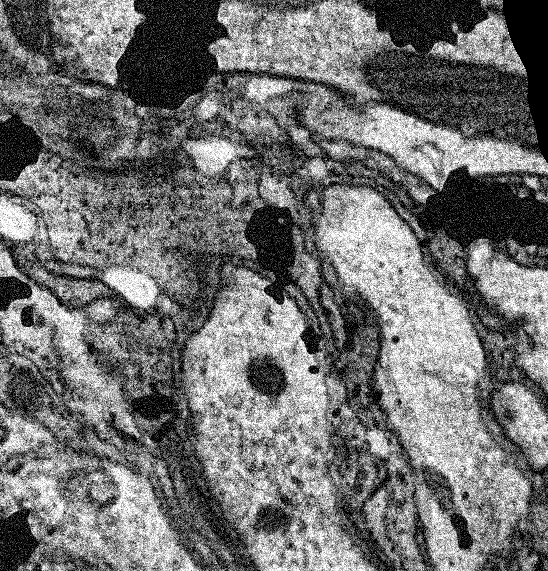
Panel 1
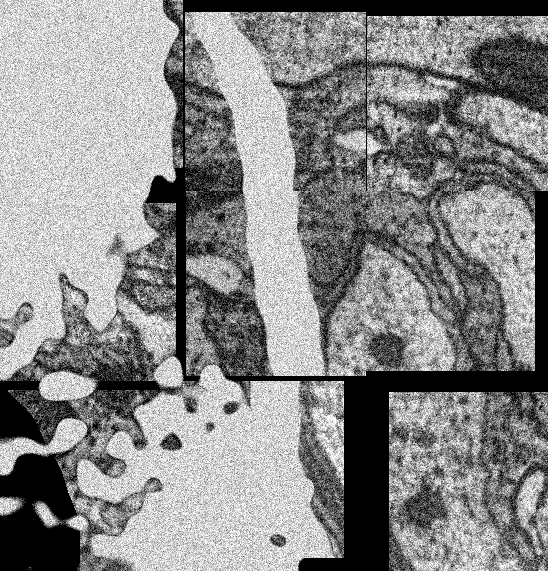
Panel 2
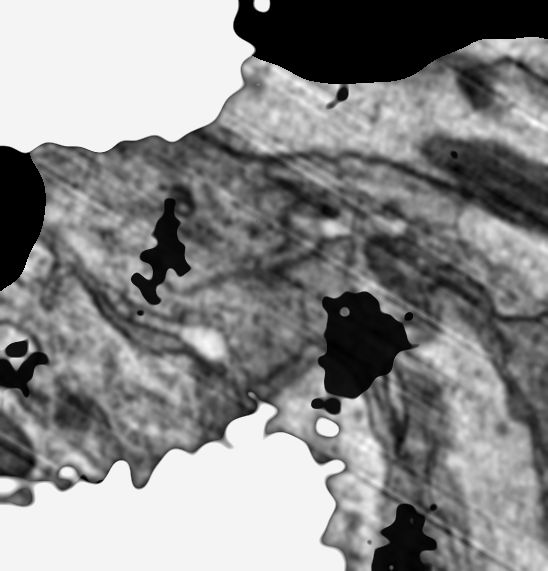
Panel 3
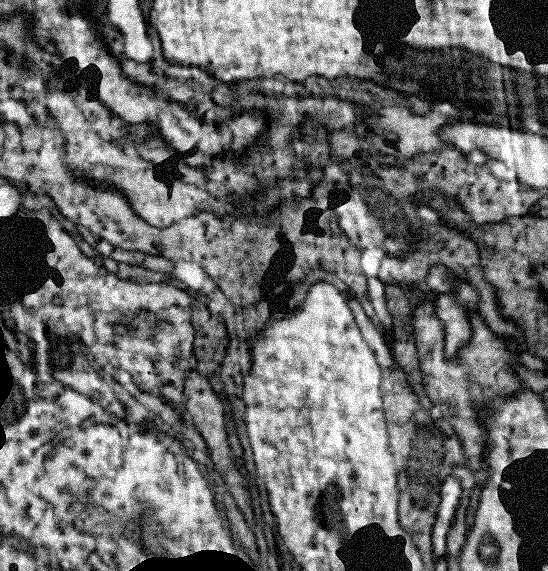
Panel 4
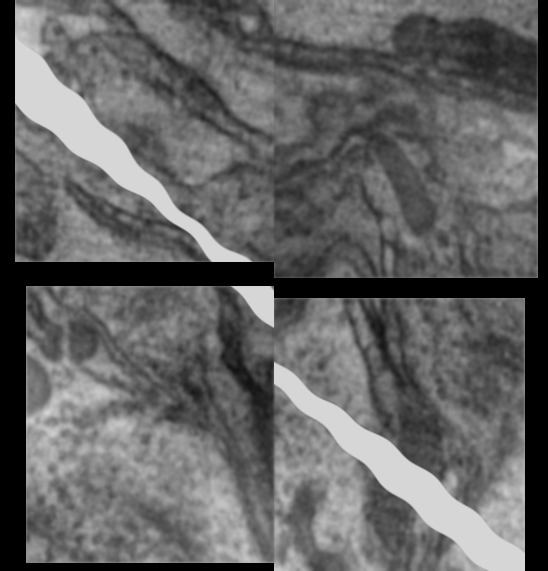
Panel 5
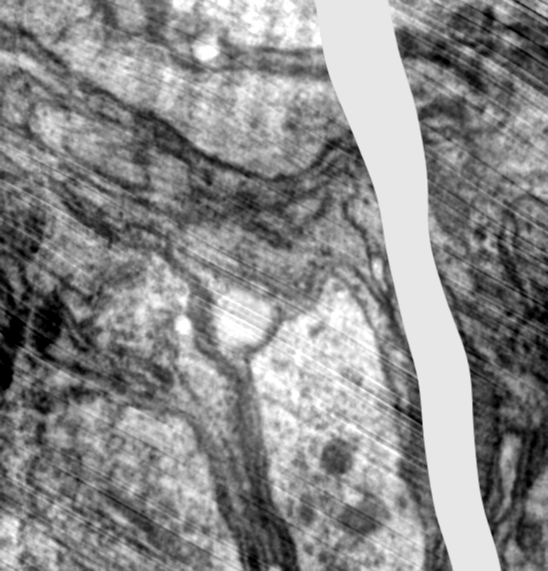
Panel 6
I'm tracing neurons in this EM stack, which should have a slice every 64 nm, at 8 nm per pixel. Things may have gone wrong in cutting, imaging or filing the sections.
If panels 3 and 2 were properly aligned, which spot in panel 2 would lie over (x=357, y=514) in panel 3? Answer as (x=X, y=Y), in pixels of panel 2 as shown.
(x=466, y=417)

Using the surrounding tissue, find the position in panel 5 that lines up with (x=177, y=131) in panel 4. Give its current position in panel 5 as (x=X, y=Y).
(x=225, y=76)

